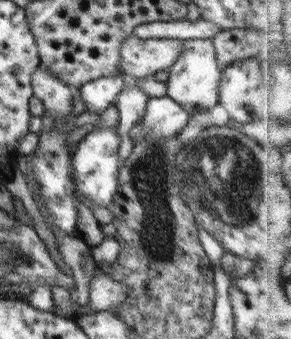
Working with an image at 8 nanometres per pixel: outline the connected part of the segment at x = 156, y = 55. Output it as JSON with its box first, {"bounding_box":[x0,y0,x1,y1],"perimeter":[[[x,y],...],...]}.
{"bounding_box":[119,35,184,78],"perimeter":[[[129,35],[119,47],[123,73],[143,78],[168,70],[184,49],[181,39],[140,39]]]}

